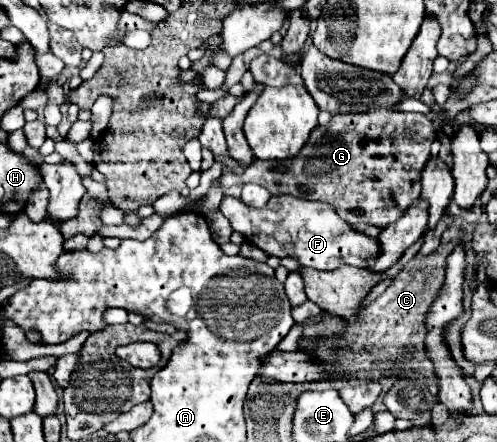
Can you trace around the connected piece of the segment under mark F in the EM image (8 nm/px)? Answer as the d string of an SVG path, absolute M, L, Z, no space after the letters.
M275 195L269 199L265 209L253 209L243 205L241 199L223 197L219 209L231 221L233 231L239 231L251 245L257 245L265 253L275 255L279 259L289 255L305 267L313 267L317 271L333 271L343 263L363 267L365 257L373 257L373 253L377 253L377 239L341 221L335 209L321 201L309 201L291 195Z

